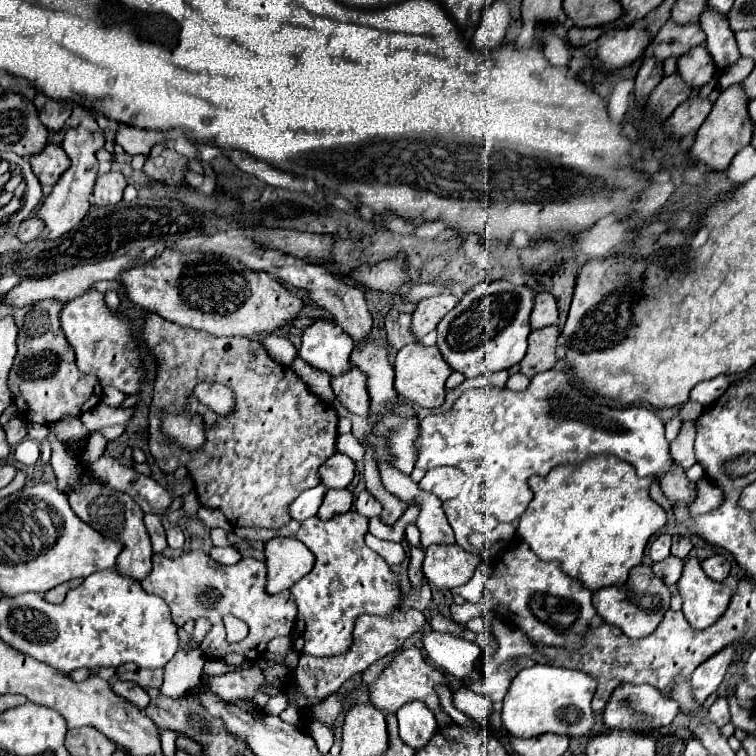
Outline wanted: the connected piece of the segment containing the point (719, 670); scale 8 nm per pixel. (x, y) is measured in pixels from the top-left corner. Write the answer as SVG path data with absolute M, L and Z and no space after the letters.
M724 648L722 652L714 654L706 662L702 662L690 676L690 688L694 694L696 704L704 704L704 700L718 690L722 684L722 678L734 658L734 648Z

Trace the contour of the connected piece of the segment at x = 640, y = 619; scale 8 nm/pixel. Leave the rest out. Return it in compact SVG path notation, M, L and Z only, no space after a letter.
M644 564L630 570L630 578L626 584L608 586L592 594L592 606L598 612L598 616L602 616L606 624L618 626L626 636L634 640L644 638L656 630L656 626L660 624L662 616L668 610L668 604L670 604L670 592L666 584L652 574L650 566Z

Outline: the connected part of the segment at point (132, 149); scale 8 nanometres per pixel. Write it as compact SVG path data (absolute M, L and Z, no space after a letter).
M118 126L116 142L118 142L118 144L124 148L124 152L128 152L130 156L142 154L142 156L148 158L152 146L160 144L166 136L168 136L168 132L142 130L142 128L134 128L134 126Z

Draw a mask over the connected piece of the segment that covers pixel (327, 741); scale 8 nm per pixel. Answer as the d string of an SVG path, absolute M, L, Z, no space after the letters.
M319 721L309 722L306 727L307 732L314 739L318 750L322 754L329 753L334 744L334 735L332 731Z

